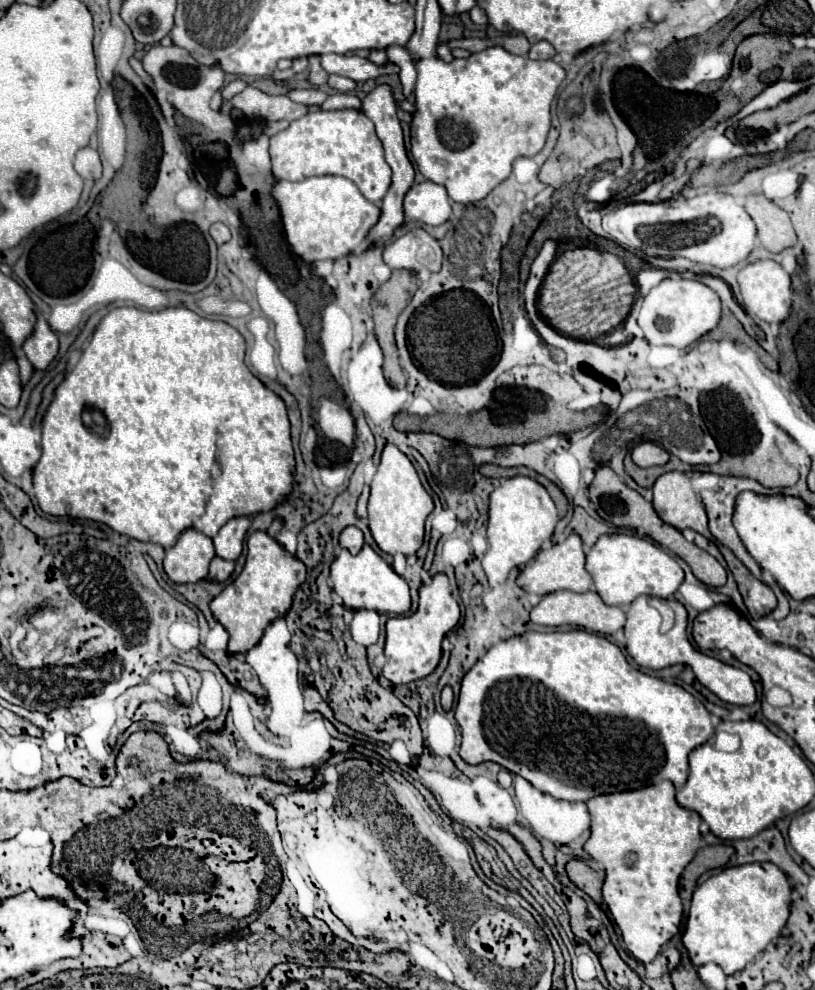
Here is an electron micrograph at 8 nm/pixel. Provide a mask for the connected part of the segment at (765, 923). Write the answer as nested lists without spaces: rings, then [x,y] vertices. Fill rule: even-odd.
[[[742,864],[724,868],[722,872],[710,876],[706,882],[702,882],[692,896],[692,906],[688,912],[686,930],[682,936],[682,942],[690,954],[690,960],[696,966],[702,966],[706,962],[718,964],[726,974],[734,974],[742,970],[750,960],[754,960],[776,936],[780,936],[782,928],[786,926],[786,920],[790,916],[790,882],[776,864]]]

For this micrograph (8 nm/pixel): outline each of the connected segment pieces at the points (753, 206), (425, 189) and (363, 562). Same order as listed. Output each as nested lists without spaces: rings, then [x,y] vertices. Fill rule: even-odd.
[[[752,194],[744,200],[744,208],[756,224],[760,244],[770,252],[780,252],[794,246],[796,234],[788,214],[762,194]]]
[[[424,180],[420,184],[414,184],[404,196],[404,214],[410,220],[440,226],[452,214],[450,198],[442,186]]]
[[[364,544],[364,548],[356,556],[352,556],[348,550],[340,550],[340,554],[330,566],[330,578],[334,592],[344,600],[344,606],[350,610],[368,608],[380,614],[396,614],[396,616],[406,614],[410,610],[408,584],[368,544]]]

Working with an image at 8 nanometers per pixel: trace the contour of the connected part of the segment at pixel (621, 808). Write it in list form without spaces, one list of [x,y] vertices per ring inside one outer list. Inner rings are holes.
[[[664,780],[664,782],[660,782],[660,784],[650,784],[650,786],[644,786],[644,788],[632,790],[632,792],[614,792],[614,794],[608,794],[608,796],[594,796],[594,798],[588,800],[586,804],[588,804],[590,818],[592,818],[592,828],[590,828],[592,834],[590,834],[590,838],[586,840],[584,850],[586,850],[598,864],[602,864],[602,868],[604,868],[606,878],[604,878],[604,886],[602,886],[602,896],[604,896],[604,900],[606,900],[606,906],[608,906],[610,914],[614,916],[616,926],[620,928],[620,934],[622,934],[622,940],[624,940],[626,948],[634,954],[636,960],[640,960],[642,964],[648,964],[648,962],[652,962],[652,960],[656,958],[658,950],[660,950],[666,942],[670,942],[672,936],[676,936],[678,930],[680,930],[682,910],[684,910],[684,908],[682,908],[680,894],[678,894],[678,880],[680,880],[680,874],[682,874],[684,866],[694,858],[696,850],[702,846],[702,836],[700,836],[700,822],[702,822],[702,818],[700,818],[698,812],[688,810],[688,808],[682,808],[682,806],[676,802],[676,798],[674,798],[674,784],[672,784],[670,780]]]

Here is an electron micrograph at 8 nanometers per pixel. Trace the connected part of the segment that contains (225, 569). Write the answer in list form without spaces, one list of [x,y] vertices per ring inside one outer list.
[[[214,558],[214,560],[210,562],[208,580],[210,580],[210,582],[224,582],[224,580],[228,580],[228,576],[232,574],[232,570],[234,570],[234,562],[222,560],[222,558]]]

